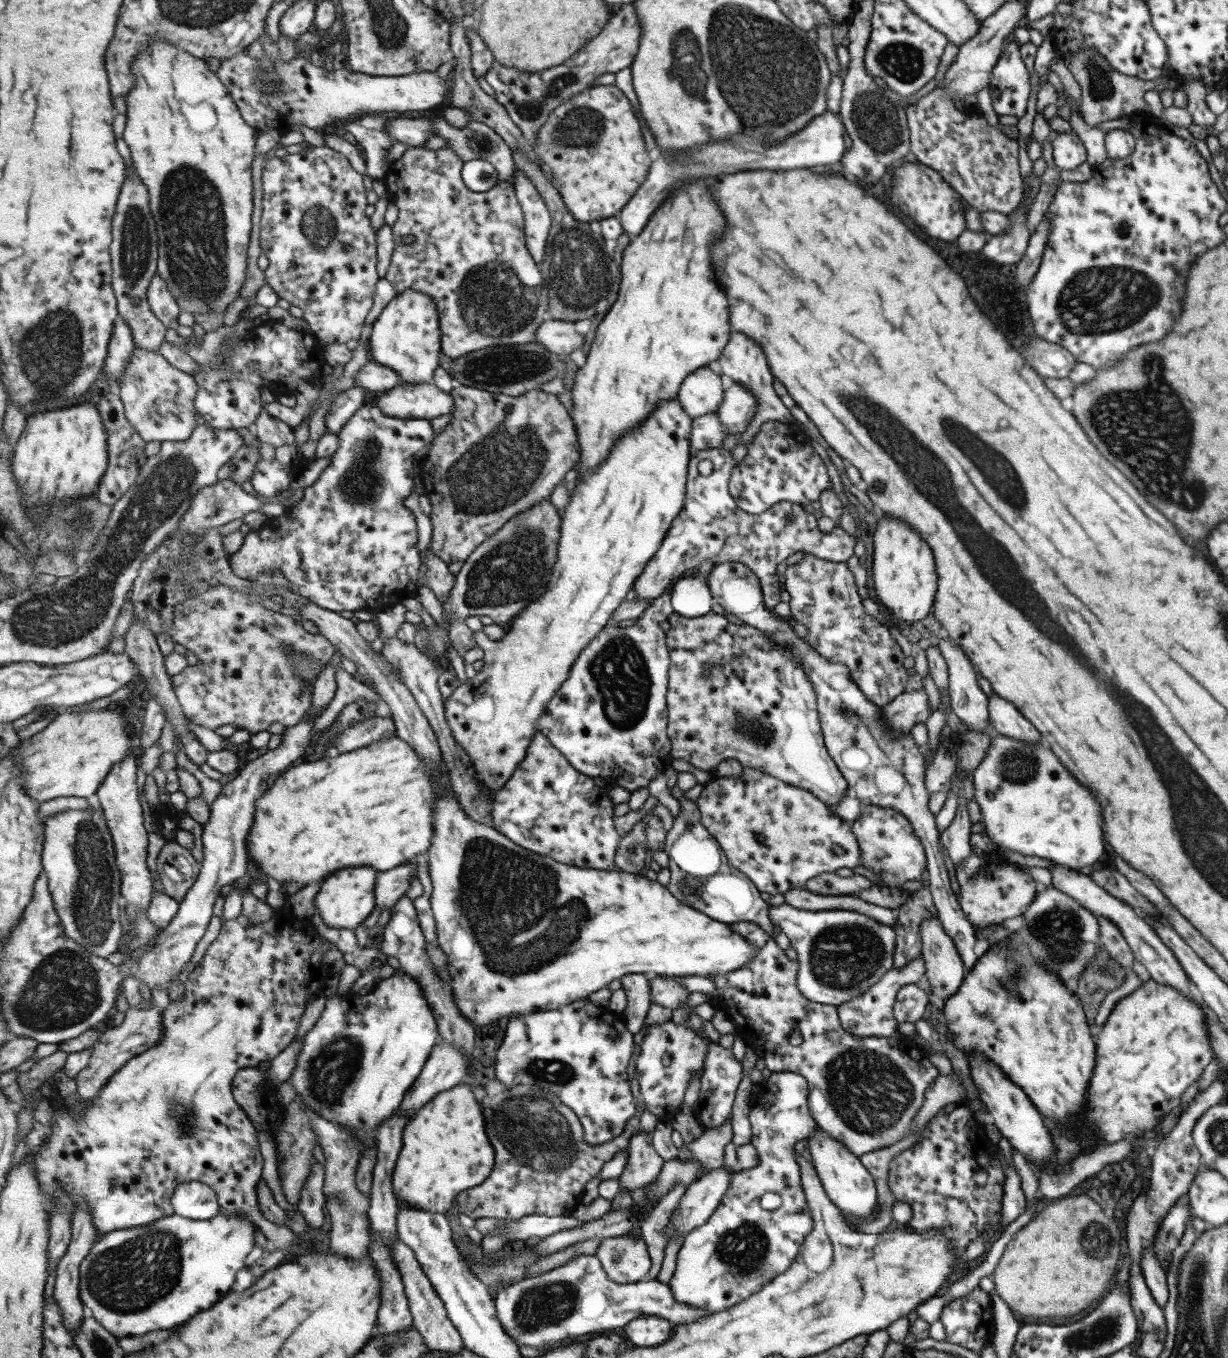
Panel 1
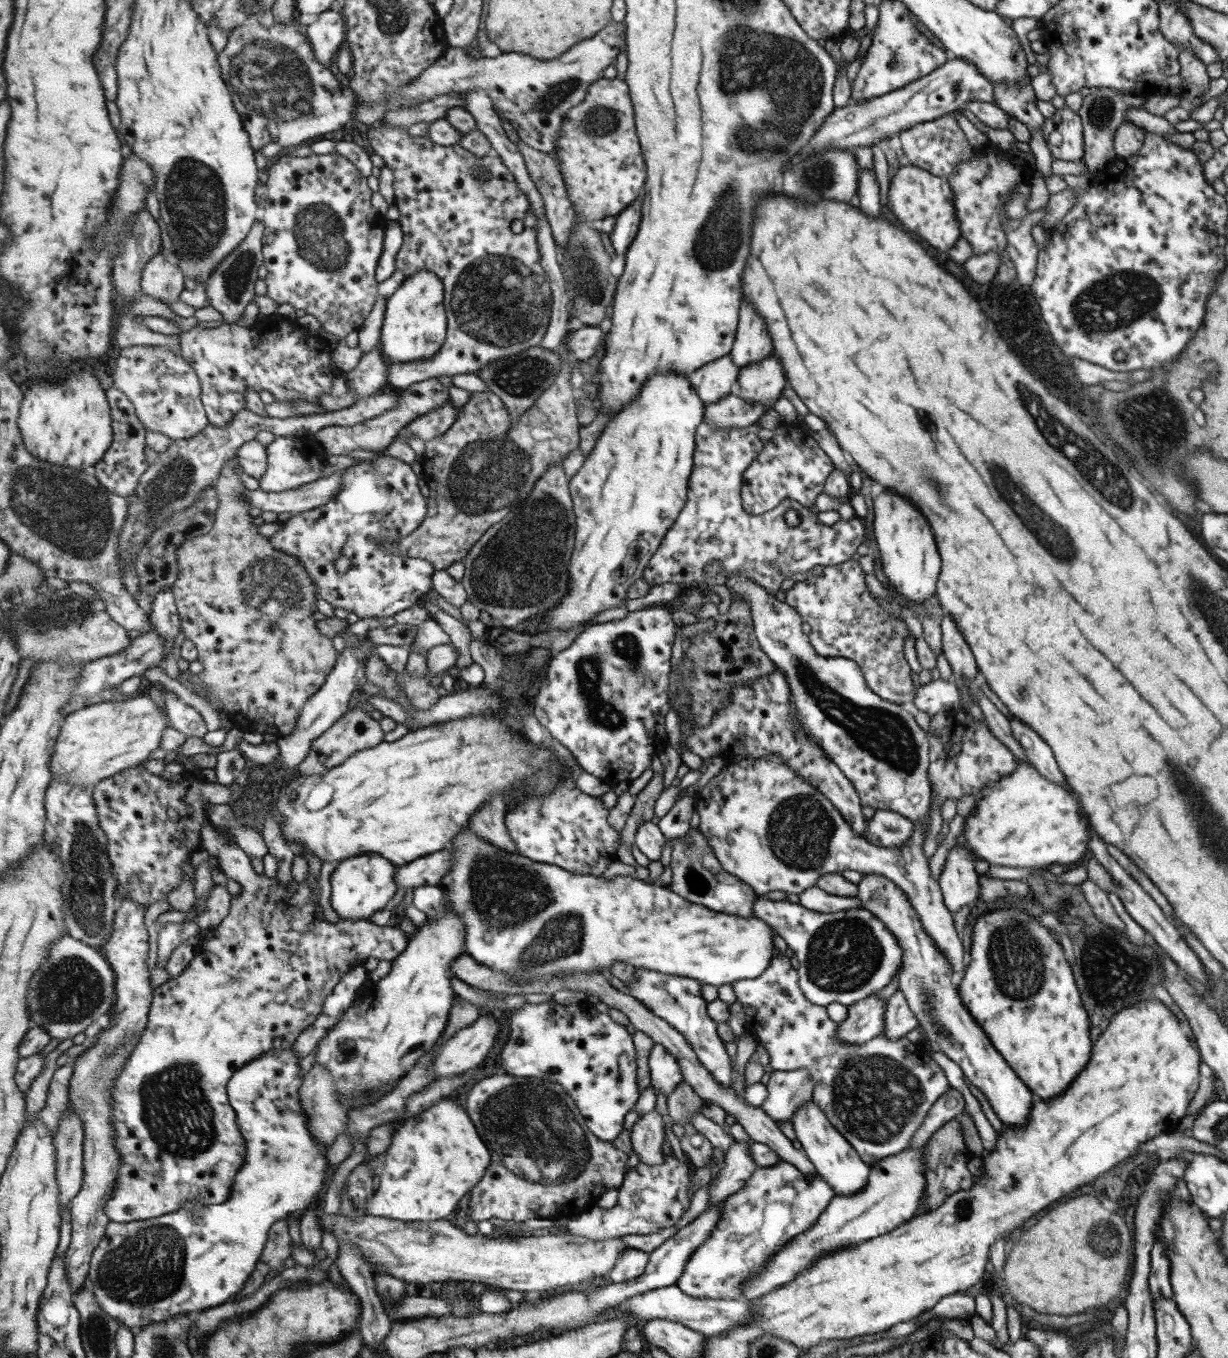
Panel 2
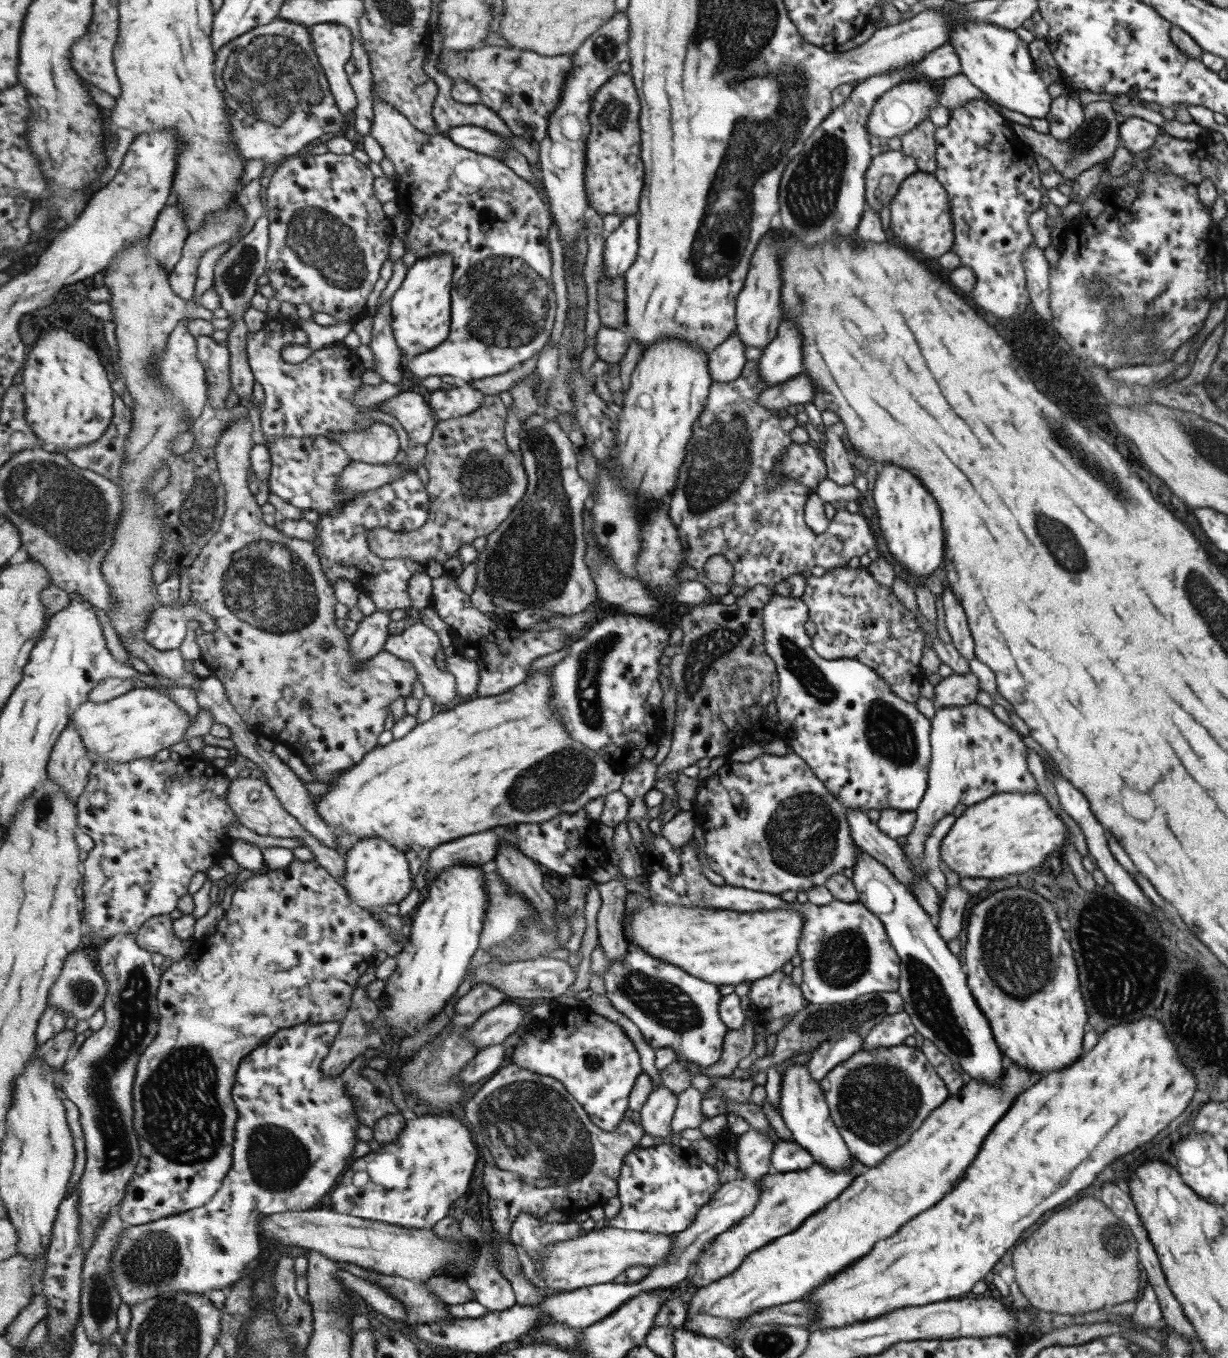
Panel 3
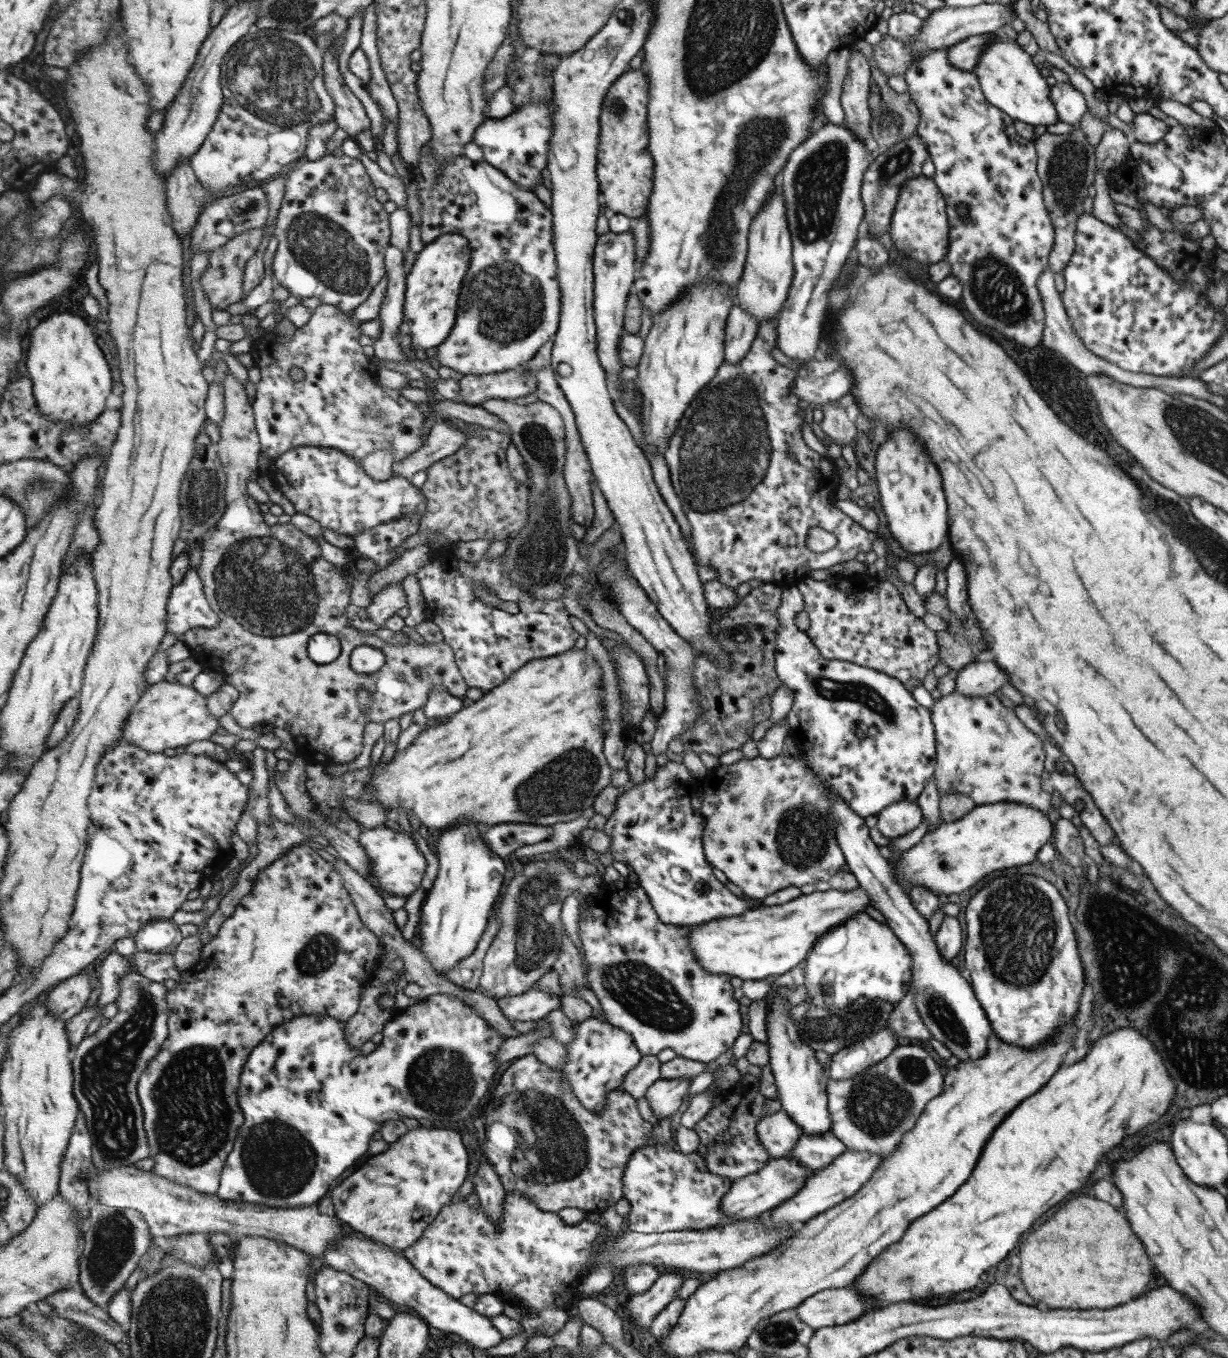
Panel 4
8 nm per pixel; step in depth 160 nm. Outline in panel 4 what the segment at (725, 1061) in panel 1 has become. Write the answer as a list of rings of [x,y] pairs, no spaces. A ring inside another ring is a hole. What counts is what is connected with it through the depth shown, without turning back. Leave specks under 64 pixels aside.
[[[619,878],[611,884],[601,882],[601,916],[599,916],[599,891],[592,896],[587,897],[587,907],[584,912],[583,921],[579,921],[579,936],[582,944],[582,949],[585,949],[584,960],[589,971],[588,978],[591,983],[591,988],[595,992],[604,1018],[611,1026],[620,1027],[621,1030],[628,1031],[636,1041],[637,1048],[641,1054],[656,1055],[663,1049],[671,1049],[679,1057],[687,1058],[692,1061],[700,1063],[708,1063],[721,1055],[725,1055],[728,1049],[731,1049],[732,1042],[743,1028],[741,1024],[742,1015],[738,1011],[738,1001],[733,998],[733,988],[729,985],[730,976],[726,974],[709,974],[703,970],[692,955],[688,947],[688,938],[684,928],[663,924],[655,914],[651,903],[649,902],[648,895],[638,885],[638,883],[627,882],[625,878]]]

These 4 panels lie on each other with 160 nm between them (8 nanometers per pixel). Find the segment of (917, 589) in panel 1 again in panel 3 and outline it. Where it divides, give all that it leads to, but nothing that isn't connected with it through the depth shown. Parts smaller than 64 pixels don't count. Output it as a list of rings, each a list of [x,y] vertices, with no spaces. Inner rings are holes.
[[[879,464],[871,498],[875,516],[889,554],[907,570],[909,576],[929,576],[942,564],[943,531],[939,509],[929,491],[908,470],[894,464]]]

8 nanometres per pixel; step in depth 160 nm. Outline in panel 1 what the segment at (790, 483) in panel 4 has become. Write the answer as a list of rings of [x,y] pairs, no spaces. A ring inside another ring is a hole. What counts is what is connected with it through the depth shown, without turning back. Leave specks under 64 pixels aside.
[[[720,445],[707,450],[695,451],[691,455],[686,470],[683,506],[681,506],[677,516],[673,518],[669,528],[665,531],[661,545],[654,556],[647,562],[647,566],[645,566],[640,576],[636,578],[632,586],[632,590],[635,592],[635,601],[651,602],[657,599],[665,590],[669,590],[679,578],[688,576],[685,572],[691,571],[692,568],[698,568],[703,560],[709,559],[714,565],[721,563],[741,563],[745,565],[758,578],[762,592],[762,604],[767,609],[774,609],[777,602],[780,602],[781,585],[775,569],[779,562],[783,562],[785,558],[798,551],[812,554],[829,562],[845,562],[850,556],[853,556],[852,548],[857,540],[855,535],[845,533],[838,526],[827,533],[821,533],[817,529],[815,517],[811,513],[805,513],[801,505],[781,501],[777,505],[771,506],[769,510],[761,515],[750,515],[739,510],[728,493],[728,478],[730,470],[735,464],[737,462],[731,459],[729,450],[722,449]],[[699,460],[709,460],[711,462],[712,471],[709,475],[699,475],[696,467]]]

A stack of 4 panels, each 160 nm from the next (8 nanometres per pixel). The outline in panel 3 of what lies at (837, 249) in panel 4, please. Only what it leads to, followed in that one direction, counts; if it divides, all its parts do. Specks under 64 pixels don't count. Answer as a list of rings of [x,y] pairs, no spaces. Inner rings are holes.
[[[901,69],[859,80],[849,89],[850,95],[813,130],[803,147],[783,169],[778,187],[778,212],[783,228],[805,246],[819,246],[833,236],[853,234],[863,206],[864,172],[874,153],[868,142],[865,122],[880,94],[906,78]],[[780,322],[776,337],[764,346],[756,361],[758,376],[766,386],[775,386],[802,372],[801,339],[795,324]]]

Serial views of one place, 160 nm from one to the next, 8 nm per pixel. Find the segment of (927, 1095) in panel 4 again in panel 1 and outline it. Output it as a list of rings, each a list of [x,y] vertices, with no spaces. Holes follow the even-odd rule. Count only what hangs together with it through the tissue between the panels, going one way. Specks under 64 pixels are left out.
[[[732,922],[728,926],[756,948],[754,955],[739,968],[706,976],[719,996],[711,1002],[720,1005],[718,1008],[730,1016],[735,1033],[753,1049],[755,1056],[764,1060],[771,1073],[795,1073],[807,1082],[807,1105],[816,1127],[843,1144],[851,1154],[859,1157],[899,1142],[923,1106],[925,1092],[939,1075],[927,1059],[926,1051],[902,1036],[864,1038],[847,1033],[838,1021],[836,1007],[811,1002],[802,996],[796,985],[798,964],[787,958],[772,936],[754,922]]]

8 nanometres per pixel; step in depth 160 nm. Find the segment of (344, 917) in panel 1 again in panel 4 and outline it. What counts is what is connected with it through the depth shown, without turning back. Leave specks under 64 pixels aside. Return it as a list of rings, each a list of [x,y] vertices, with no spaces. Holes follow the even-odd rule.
[[[386,826],[373,827],[363,830],[359,841],[365,847],[372,862],[375,883],[379,883],[386,892],[397,896],[409,896],[421,886],[421,882],[425,878],[425,870],[427,870],[427,860],[425,860],[423,852],[417,848],[415,841],[407,834],[401,830],[395,832]]]

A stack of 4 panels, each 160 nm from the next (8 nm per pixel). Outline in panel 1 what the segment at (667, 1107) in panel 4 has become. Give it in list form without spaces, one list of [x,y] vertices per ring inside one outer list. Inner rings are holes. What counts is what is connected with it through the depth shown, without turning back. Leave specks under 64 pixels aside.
[[[641,1130],[628,1141],[626,1163],[618,1177],[618,1188],[633,1190],[655,1180],[664,1163],[651,1147],[651,1132]]]

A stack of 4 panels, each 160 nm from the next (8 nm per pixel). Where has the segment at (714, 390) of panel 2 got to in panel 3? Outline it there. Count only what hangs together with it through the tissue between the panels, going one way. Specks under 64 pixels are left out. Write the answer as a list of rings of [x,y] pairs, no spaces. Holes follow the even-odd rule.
[[[734,330],[724,342],[706,354],[709,378],[716,382],[735,380],[746,363],[744,348]]]

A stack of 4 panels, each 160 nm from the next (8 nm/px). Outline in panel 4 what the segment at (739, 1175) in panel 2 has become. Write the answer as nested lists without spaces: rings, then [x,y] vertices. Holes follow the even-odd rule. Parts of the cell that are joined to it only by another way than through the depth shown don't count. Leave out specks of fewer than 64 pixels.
[[[779,1110],[765,1116],[757,1124],[756,1135],[759,1138],[759,1145],[769,1155],[769,1159],[777,1159],[786,1157],[797,1144],[797,1138],[803,1134],[797,1125],[791,1123],[785,1112]]]

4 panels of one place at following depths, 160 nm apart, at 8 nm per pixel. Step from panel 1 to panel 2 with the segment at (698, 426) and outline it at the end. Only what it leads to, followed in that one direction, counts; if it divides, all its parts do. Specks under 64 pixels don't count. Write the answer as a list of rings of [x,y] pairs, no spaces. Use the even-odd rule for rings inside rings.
[[[733,392],[718,402],[705,404],[702,421],[704,420],[708,426],[717,428],[741,429],[757,422],[763,412],[770,407],[772,408],[764,404],[747,403]]]

